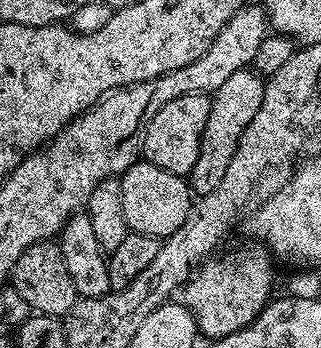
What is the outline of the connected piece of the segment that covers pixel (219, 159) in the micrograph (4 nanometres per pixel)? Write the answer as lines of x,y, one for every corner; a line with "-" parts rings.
249,68
239,70
219,86
217,92
211,96
211,110
207,118
207,126
203,126
203,138
199,142
199,158
195,158
195,166
189,171
189,187
197,196
211,194
219,181
223,179
223,173
231,158
235,158
235,150
239,146
239,138
243,130
247,130
247,122
255,118
259,111
259,105
263,102
265,80

